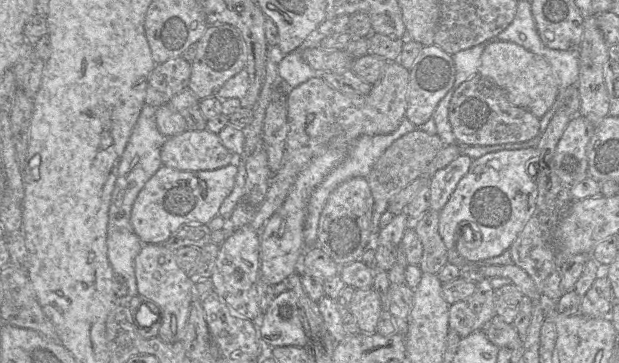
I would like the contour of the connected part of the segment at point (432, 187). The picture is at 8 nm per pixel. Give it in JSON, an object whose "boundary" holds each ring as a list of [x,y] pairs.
{"boundary":[[[461,154],[446,167],[437,170],[429,180],[430,209],[440,212],[446,205],[450,196],[456,189],[459,181],[467,174],[473,159],[468,155]]]}

